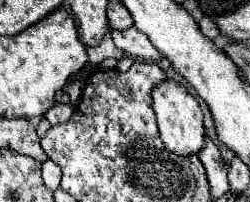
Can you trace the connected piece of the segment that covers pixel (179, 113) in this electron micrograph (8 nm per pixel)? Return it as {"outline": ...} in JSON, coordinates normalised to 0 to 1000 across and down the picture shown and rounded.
{"outline":[[[668,381],[652,411],[612,431],[604,480],[612,480],[612,540],[628,569],[644,698],[660,708],[660,728],[692,757],[716,757],[716,767],[796,757],[796,738],[812,728],[820,639],[812,639],[812,559],[796,540],[788,490],[684,381]]]}

